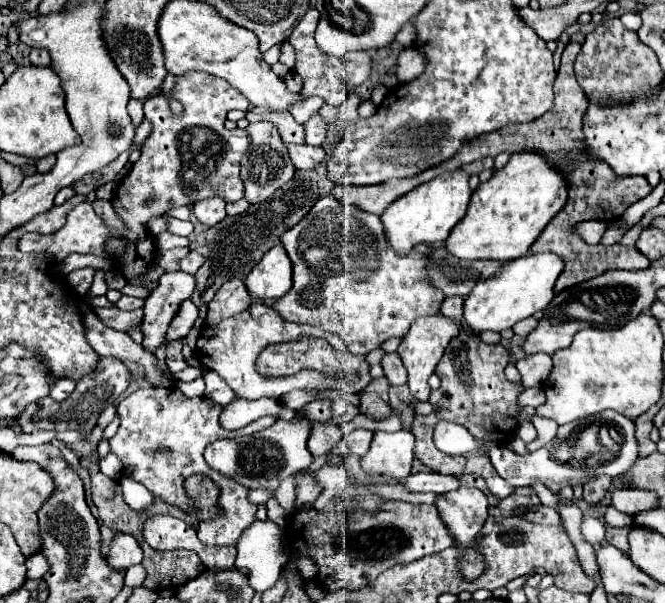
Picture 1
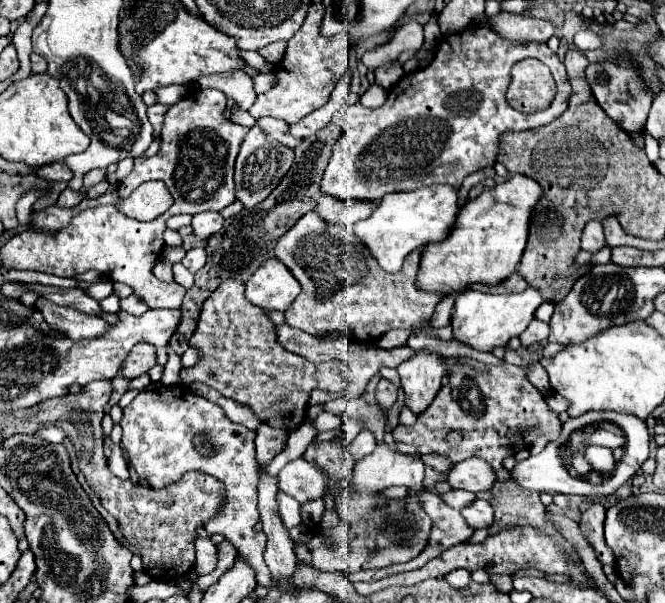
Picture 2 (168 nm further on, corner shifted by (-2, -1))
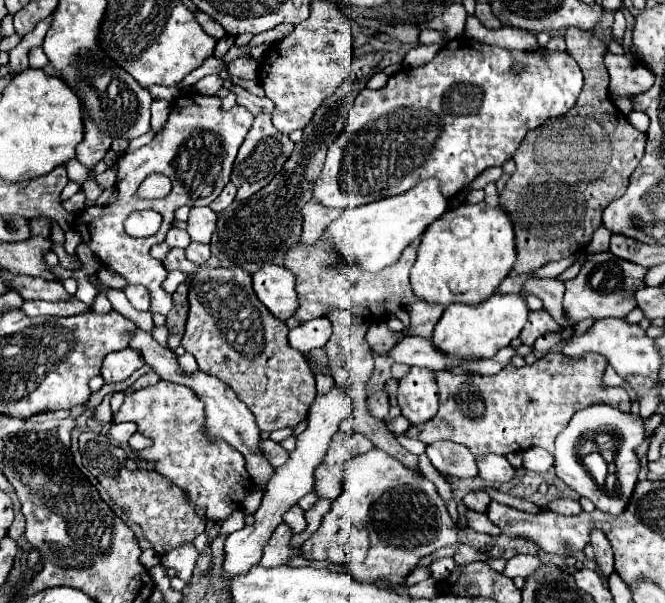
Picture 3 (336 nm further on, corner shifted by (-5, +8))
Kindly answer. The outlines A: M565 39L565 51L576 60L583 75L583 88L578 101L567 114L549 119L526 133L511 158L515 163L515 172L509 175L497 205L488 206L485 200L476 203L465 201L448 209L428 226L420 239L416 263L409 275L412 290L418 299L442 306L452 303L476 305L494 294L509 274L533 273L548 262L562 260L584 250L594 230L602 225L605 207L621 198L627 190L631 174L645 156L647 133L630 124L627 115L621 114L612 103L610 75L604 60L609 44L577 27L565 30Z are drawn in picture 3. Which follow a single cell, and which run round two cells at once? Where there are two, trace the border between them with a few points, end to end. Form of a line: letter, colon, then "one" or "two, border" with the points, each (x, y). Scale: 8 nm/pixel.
A: two, border (498, 203), (505, 209), (513, 225), (516, 258), (510, 270), (511, 272)

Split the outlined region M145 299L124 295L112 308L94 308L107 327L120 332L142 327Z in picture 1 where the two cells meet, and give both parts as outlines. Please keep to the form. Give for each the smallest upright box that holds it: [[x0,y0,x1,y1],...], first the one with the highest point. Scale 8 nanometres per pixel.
[[116,295,145,311],[94,307,144,332]]

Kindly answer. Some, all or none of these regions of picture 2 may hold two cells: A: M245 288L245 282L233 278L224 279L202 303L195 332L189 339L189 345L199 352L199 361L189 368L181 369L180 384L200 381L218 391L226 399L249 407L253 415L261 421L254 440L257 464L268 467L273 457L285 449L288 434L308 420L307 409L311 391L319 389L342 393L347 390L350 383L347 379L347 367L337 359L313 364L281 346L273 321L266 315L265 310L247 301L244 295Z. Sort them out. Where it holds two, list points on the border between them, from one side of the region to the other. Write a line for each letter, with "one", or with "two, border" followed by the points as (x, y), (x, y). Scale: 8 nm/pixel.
A: two, border (261, 423), (264, 422), (283, 429), (288, 433)

